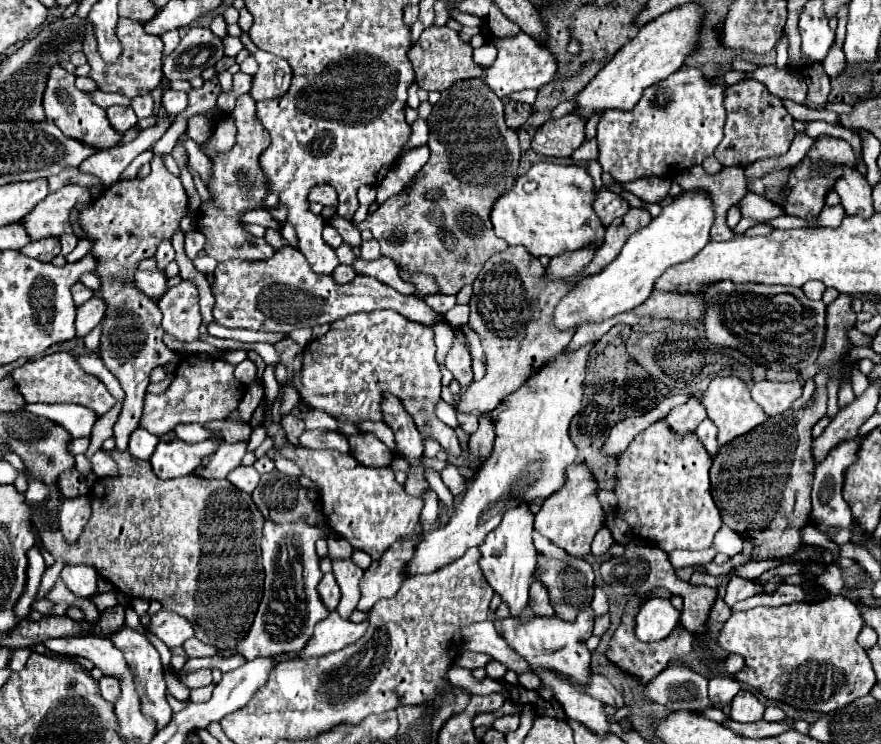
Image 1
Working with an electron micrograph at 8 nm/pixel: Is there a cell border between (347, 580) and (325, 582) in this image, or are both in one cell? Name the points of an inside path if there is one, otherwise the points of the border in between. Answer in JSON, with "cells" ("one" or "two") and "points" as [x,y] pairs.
{"cells":"two","points":[[333,572],[338,587],[341,591],[341,599],[338,603],[336,610]]}

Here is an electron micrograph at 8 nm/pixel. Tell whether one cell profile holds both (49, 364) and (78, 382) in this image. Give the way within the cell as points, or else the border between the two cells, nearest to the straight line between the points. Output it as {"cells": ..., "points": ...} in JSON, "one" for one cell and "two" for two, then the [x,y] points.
{"cells":"one","points":[[57,378]]}

